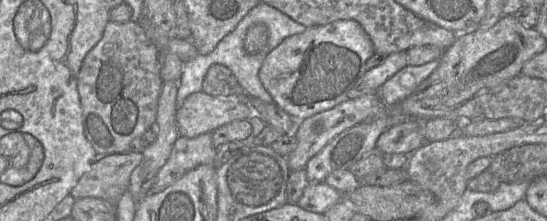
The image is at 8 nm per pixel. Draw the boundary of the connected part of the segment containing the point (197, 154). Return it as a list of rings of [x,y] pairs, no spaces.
[[[211,133],[195,138],[179,136],[175,141],[167,162],[159,170],[151,193],[158,193],[173,185],[186,173],[200,165],[215,165],[216,148]]]

